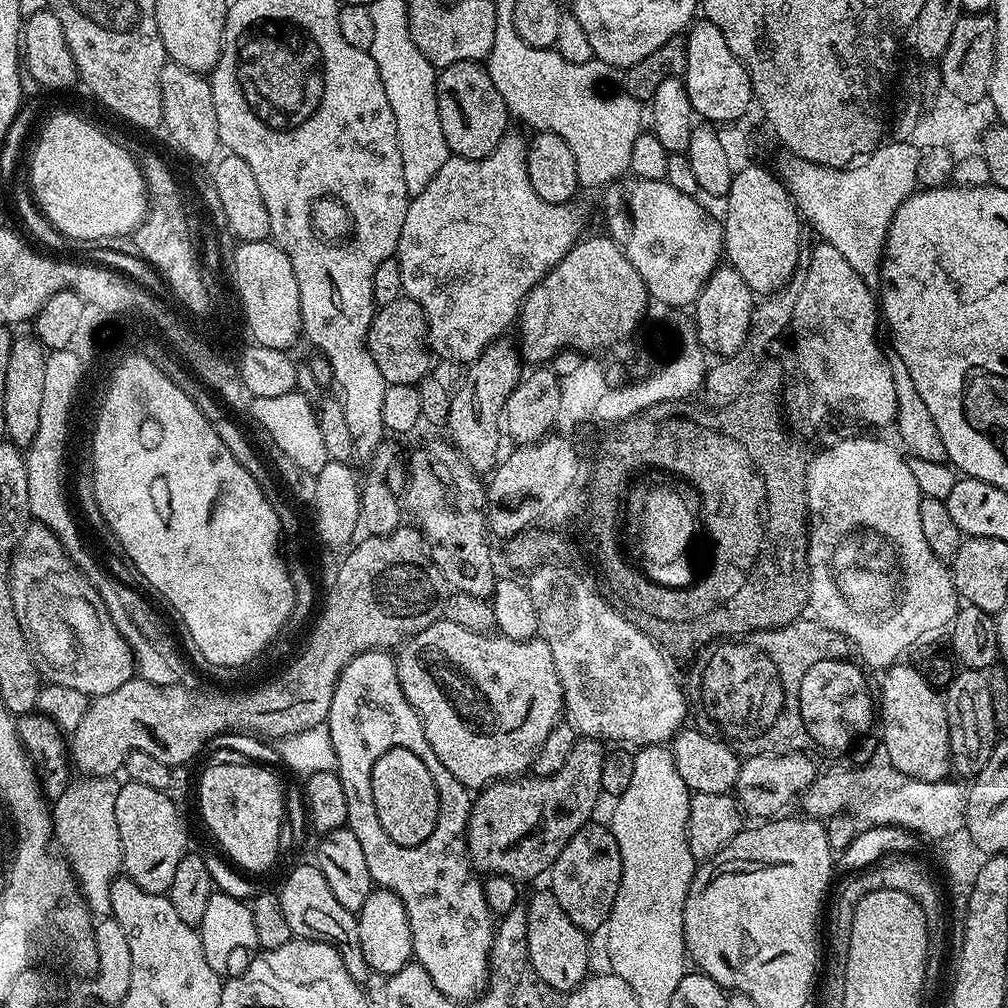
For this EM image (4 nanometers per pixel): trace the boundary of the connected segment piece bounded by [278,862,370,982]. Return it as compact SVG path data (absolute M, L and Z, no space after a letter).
M315 862L300 864L288 872L284 885L278 888L282 902L282 911L286 913L286 923L289 924L293 937L301 940L320 940L324 944L334 946L350 974L358 982L364 982L370 976L370 969L362 954L362 942L358 942L357 913L346 910L326 883L326 874L322 874Z

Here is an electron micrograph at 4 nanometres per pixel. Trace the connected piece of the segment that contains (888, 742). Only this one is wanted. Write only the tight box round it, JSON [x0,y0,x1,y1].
[878,662,952,782]

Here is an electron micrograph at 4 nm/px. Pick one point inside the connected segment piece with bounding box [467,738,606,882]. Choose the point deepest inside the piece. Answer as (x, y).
(517, 828)

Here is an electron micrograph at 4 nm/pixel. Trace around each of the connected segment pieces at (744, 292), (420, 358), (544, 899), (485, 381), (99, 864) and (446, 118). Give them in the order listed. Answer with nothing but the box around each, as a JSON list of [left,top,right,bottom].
[[694,266,754,357],[368,298,433,385],[526,890,589,994],[446,338,522,470],[51,776,124,918],[436,60,509,160]]

